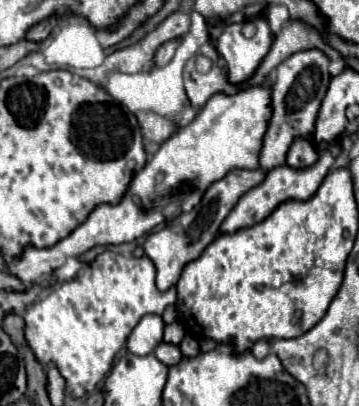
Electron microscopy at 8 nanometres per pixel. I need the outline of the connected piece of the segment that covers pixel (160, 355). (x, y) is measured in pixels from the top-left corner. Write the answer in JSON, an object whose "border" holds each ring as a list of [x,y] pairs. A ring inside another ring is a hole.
{"border":[[[160,342],[160,344],[156,346],[154,354],[156,354],[156,358],[158,358],[160,362],[164,362],[166,366],[180,364],[180,362],[182,362],[182,358],[184,358],[178,346],[174,346],[174,344],[166,344],[166,342]]]}

